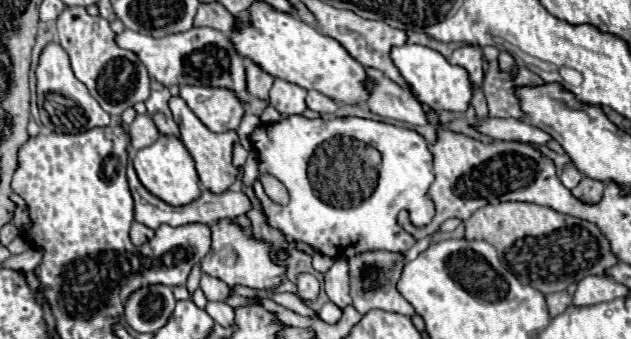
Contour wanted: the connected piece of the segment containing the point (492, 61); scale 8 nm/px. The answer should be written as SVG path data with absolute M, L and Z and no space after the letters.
M486 47L484 55L488 61L488 71L482 83L482 91L488 101L488 117L516 117L516 119L526 119L526 115L520 111L520 103L514 95L514 87L520 85L540 85L544 83L536 73L528 69L518 69L516 77L510 77L508 73L502 73L498 69L496 57L498 57L496 47Z

